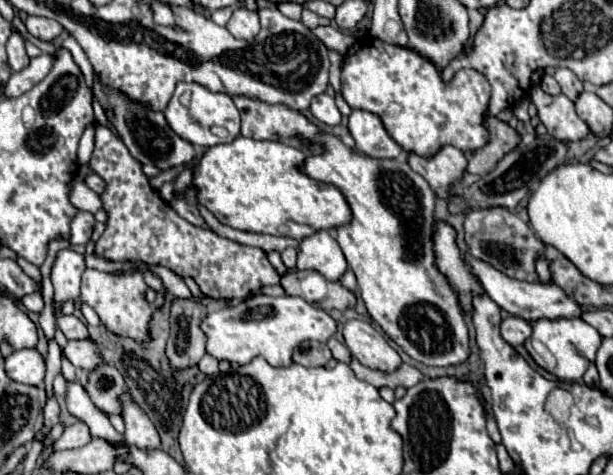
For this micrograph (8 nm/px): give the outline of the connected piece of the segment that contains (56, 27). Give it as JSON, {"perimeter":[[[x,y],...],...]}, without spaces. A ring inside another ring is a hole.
{"perimeter":[[[27,17],[25,27],[27,27],[27,31],[29,31],[33,37],[37,37],[37,39],[41,39],[41,41],[53,41],[53,39],[59,37],[61,31],[63,31],[63,27],[61,27],[57,21],[45,19],[45,17]]]}

